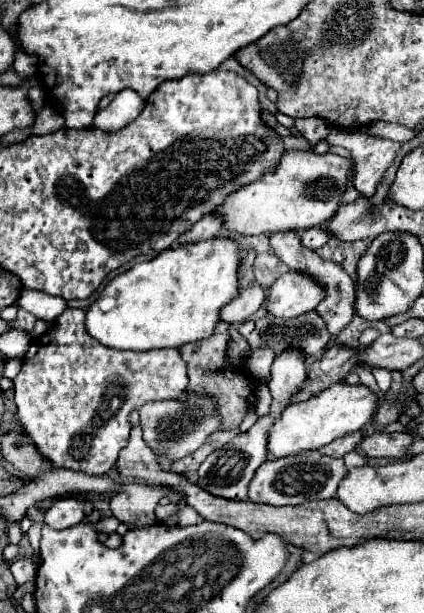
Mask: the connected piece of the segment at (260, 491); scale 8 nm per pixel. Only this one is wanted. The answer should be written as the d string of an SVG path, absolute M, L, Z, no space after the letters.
M317 451L299 453L297 457L281 457L265 461L253 475L249 483L249 499L255 503L269 503L269 505L301 505L315 499L329 499L335 497L339 481L345 477L347 469L343 459L325 457Z

